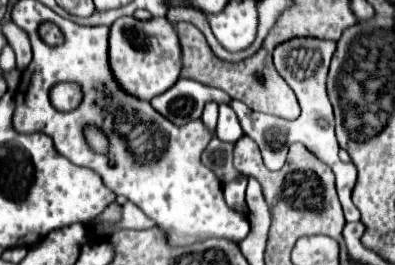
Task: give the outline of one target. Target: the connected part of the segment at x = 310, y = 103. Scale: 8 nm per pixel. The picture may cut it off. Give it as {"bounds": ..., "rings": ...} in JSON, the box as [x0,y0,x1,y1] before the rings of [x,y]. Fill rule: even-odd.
{"bounds":[274,36,360,220],"rings":[[[308,36],[290,38],[274,48],[274,66],[276,66],[278,74],[288,82],[288,86],[294,90],[294,94],[300,102],[300,108],[302,108],[302,114],[296,118],[298,142],[302,142],[322,162],[326,162],[332,168],[332,172],[336,174],[336,190],[340,196],[340,204],[344,208],[346,220],[360,220],[360,212],[350,200],[352,188],[356,184],[356,166],[340,162],[338,156],[340,147],[336,142],[336,134],[334,134],[332,104],[326,94],[326,76],[328,76],[328,66],[330,66],[330,58],[332,58],[334,50],[336,50],[336,42],[332,42],[332,40],[308,38]]]}

